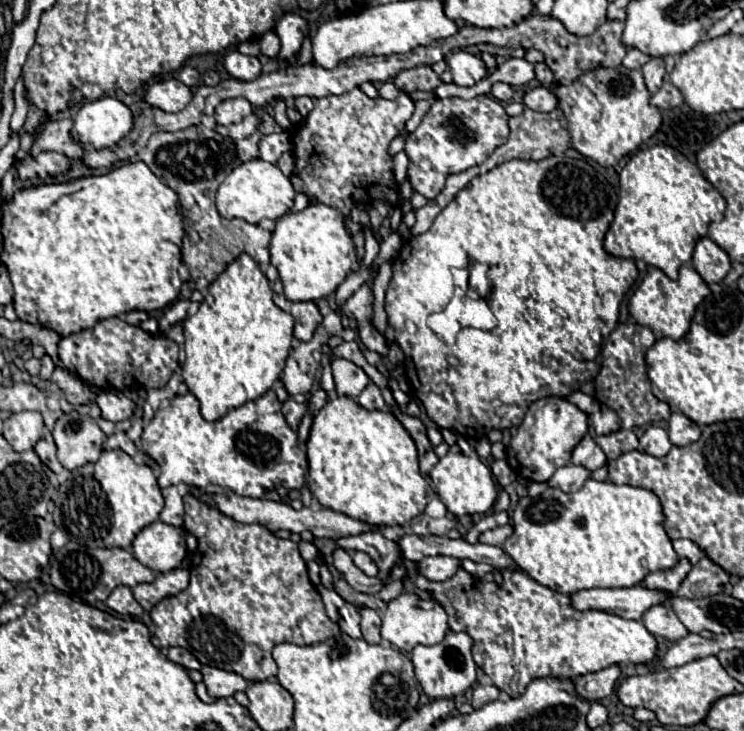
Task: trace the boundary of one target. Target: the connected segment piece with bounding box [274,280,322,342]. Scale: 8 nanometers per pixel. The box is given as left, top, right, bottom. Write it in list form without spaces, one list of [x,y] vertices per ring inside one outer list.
[[[280,280],[274,282],[274,304],[278,308],[282,308],[284,312],[294,316],[294,320],[296,320],[294,336],[298,340],[304,340],[304,342],[310,340],[314,330],[322,322],[322,314],[318,312],[314,302],[290,302],[290,300],[286,300],[282,294],[282,282]]]

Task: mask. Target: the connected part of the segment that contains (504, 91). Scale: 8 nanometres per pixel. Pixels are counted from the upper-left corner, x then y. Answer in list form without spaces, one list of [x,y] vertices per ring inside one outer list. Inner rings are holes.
[[[496,82],[496,84],[492,86],[492,96],[494,96],[496,100],[510,102],[510,100],[514,98],[514,90],[512,90],[512,86],[508,86],[508,84],[504,84],[504,82]]]

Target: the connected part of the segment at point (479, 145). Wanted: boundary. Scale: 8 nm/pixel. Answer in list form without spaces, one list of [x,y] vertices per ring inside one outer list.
[[[486,94],[470,100],[458,96],[436,100],[420,126],[406,136],[404,152],[410,160],[406,172],[410,186],[424,198],[434,200],[450,174],[480,166],[504,142],[508,142],[508,114],[500,102]]]

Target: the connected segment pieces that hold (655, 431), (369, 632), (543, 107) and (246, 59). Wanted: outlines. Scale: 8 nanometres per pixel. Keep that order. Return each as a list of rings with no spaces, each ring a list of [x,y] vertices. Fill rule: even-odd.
[[[648,426],[644,436],[640,438],[640,446],[638,446],[640,452],[646,452],[650,456],[666,456],[670,452],[670,448],[672,448],[672,442],[670,442],[666,430],[660,426]]]
[[[362,608],[360,614],[362,614],[360,626],[362,626],[364,640],[368,644],[380,644],[380,626],[382,626],[382,622],[380,622],[378,612],[372,610],[372,608]]]
[[[538,86],[538,88],[532,88],[526,92],[524,104],[536,112],[552,112],[558,108],[558,98],[546,86]]]
[[[230,50],[224,56],[224,68],[230,76],[234,76],[236,80],[254,80],[260,76],[262,66],[258,62],[258,58],[254,56],[244,56],[238,50]]]

